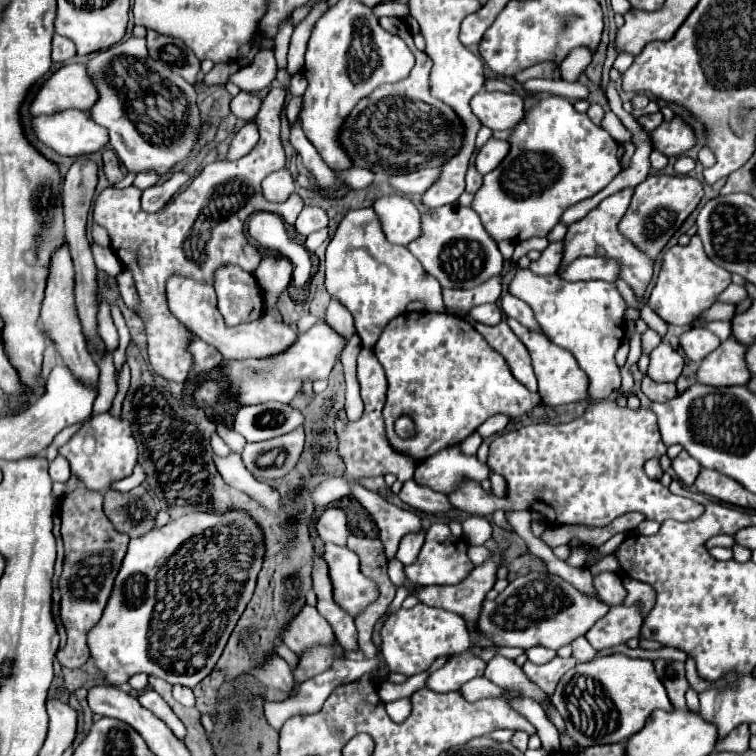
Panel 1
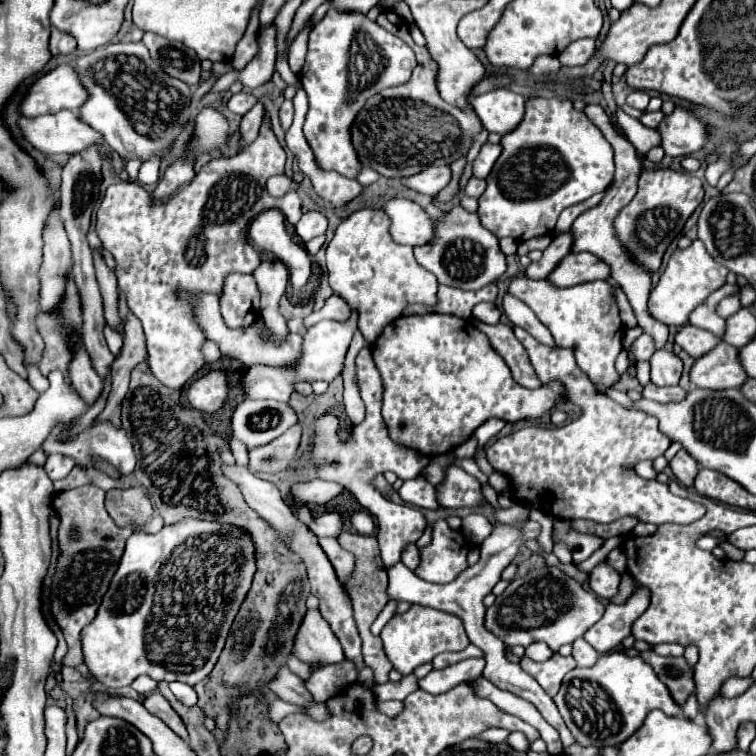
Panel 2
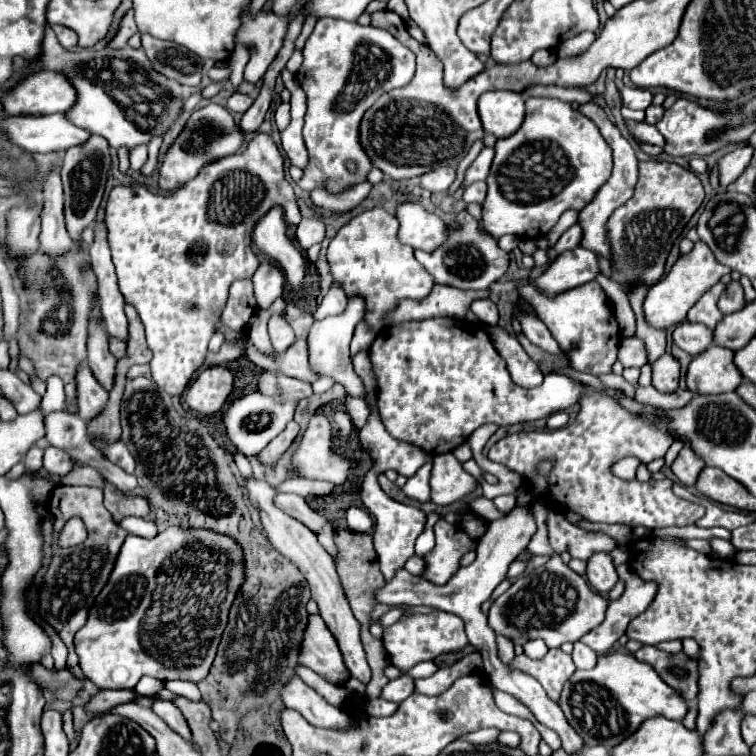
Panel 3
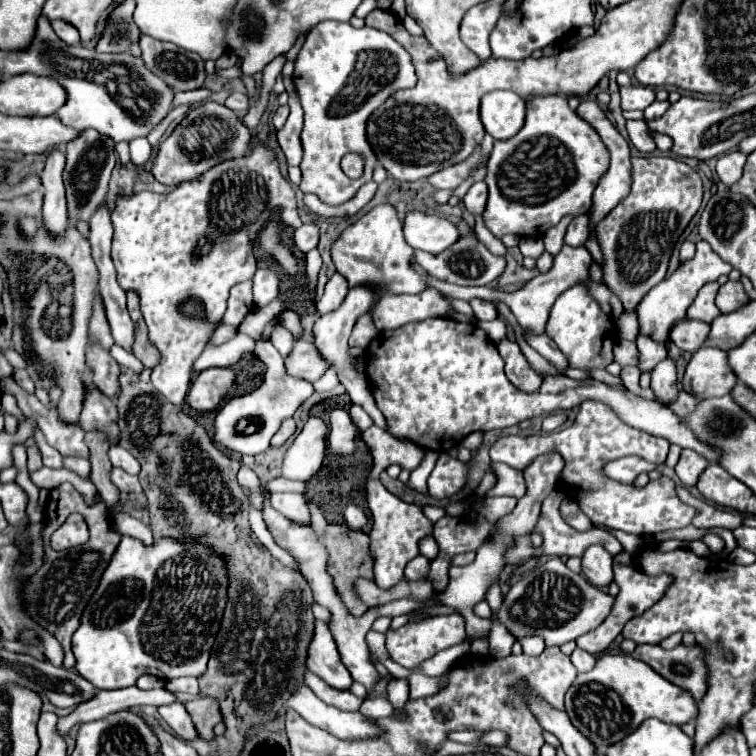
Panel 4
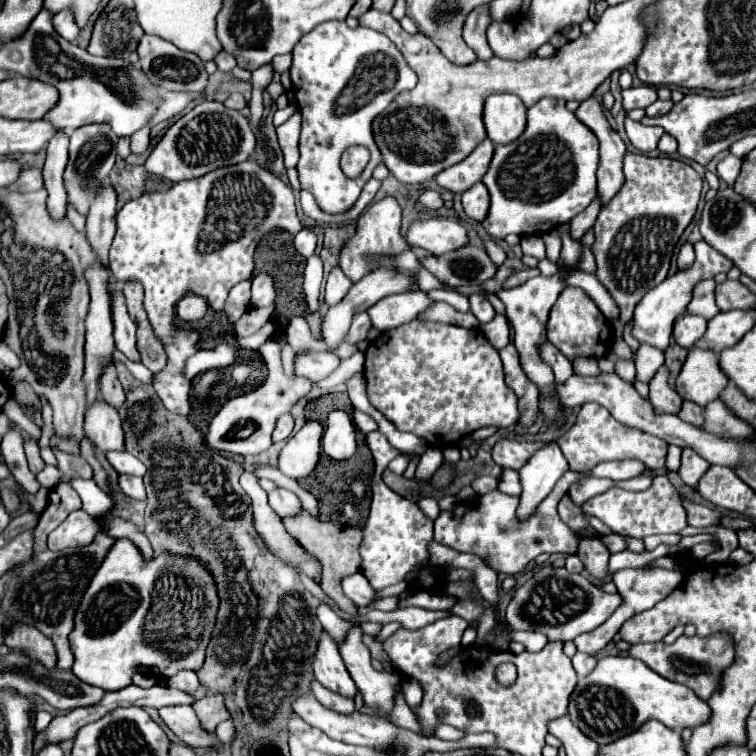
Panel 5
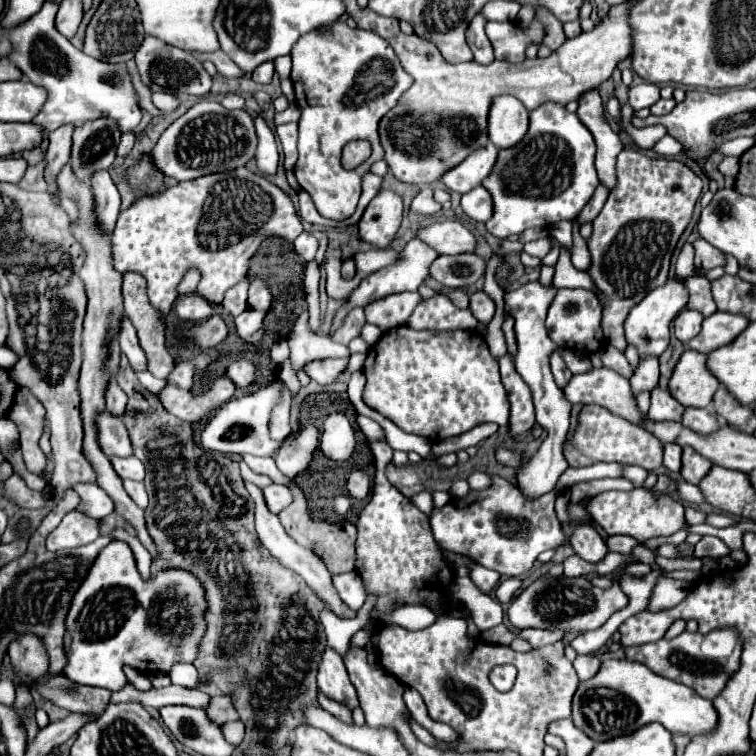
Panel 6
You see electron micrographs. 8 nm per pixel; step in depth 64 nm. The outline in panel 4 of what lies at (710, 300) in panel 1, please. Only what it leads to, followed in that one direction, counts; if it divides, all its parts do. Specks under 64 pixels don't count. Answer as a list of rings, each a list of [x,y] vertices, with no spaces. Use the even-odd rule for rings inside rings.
[[[698,240],[696,242],[696,256],[692,260],[680,264],[672,276],[664,278],[660,284],[656,284],[638,304],[636,316],[638,316],[638,324],[640,324],[640,334],[650,336],[656,342],[664,344],[670,336],[674,322],[686,318],[686,310],[694,302],[698,290],[706,282],[714,282],[714,280],[718,280],[718,276],[730,274],[730,270],[732,270],[732,266],[728,262],[722,262],[722,258],[718,258],[718,254],[714,254],[714,250],[704,240]]]

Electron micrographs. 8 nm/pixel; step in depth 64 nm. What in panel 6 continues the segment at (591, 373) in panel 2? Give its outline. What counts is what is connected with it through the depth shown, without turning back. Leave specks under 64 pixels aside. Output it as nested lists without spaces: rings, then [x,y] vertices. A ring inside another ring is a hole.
[[[574,288],[574,290],[558,290],[546,316],[546,330],[550,338],[560,346],[560,348],[580,348],[580,350],[592,350],[598,352],[606,346],[606,338],[600,330],[600,304],[598,298],[584,288]]]

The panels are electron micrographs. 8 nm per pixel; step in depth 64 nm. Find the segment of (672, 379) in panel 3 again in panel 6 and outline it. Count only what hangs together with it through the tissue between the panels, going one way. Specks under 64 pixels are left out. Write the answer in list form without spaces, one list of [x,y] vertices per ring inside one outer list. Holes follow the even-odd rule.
[[[652,390],[652,404],[648,410],[648,418],[652,422],[680,422],[682,414],[684,406],[678,406],[678,402],[668,394],[668,390]]]

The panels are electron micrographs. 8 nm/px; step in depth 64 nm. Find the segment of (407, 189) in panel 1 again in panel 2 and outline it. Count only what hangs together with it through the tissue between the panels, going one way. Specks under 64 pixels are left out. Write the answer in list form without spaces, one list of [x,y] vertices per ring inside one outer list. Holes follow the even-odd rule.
[[[426,166],[420,174],[402,178],[402,182],[416,192],[434,196],[434,194],[438,194],[438,190],[444,190],[448,186],[450,178],[452,178],[452,174],[450,174],[448,166]]]

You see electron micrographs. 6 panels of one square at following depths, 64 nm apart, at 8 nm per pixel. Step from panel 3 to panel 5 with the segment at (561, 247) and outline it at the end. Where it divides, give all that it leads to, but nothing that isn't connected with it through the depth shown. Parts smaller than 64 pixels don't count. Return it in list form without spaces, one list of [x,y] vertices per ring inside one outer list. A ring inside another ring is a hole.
[[[596,196],[596,198],[590,202],[590,206],[588,206],[586,210],[582,210],[582,214],[578,214],[578,216],[572,218],[572,222],[570,222],[570,234],[572,234],[574,240],[580,240],[582,234],[584,234],[588,228],[594,226],[594,220],[596,220],[600,208],[602,208],[602,202],[600,202],[600,198]]]

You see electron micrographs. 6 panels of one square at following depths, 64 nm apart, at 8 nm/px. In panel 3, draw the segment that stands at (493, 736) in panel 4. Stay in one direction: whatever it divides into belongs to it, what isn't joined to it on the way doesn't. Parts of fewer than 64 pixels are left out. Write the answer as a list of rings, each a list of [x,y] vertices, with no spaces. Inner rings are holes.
[[[502,731],[497,742],[511,748],[517,748],[520,744],[520,736],[515,732]]]

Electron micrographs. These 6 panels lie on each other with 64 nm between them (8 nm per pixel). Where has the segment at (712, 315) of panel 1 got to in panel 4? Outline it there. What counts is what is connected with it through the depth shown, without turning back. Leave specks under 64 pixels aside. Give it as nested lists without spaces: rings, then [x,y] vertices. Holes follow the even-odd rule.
[[[728,280],[724,286],[720,286],[718,296],[716,296],[716,306],[720,308],[720,312],[734,312],[738,310],[738,306],[748,304],[750,298],[744,292],[742,282],[732,282]]]

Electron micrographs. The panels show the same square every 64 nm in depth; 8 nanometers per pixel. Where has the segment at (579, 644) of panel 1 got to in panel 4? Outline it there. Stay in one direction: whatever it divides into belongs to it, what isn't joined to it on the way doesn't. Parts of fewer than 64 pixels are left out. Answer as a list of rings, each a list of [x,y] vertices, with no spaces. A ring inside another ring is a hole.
[[[576,648],[570,658],[572,658],[572,664],[576,666],[578,672],[588,672],[596,664],[596,656],[592,656],[592,654],[588,654],[586,650],[580,650],[580,648]]]

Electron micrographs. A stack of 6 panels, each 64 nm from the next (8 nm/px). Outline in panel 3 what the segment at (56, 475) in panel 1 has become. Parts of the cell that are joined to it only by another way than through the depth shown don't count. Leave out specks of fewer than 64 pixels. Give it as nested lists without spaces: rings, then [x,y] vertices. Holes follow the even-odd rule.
[[[54,446],[44,448],[44,468],[54,474],[68,474],[72,470],[72,458]]]

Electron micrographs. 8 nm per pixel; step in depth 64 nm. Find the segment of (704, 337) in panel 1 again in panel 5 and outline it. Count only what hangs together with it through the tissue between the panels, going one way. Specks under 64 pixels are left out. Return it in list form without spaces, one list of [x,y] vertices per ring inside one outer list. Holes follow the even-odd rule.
[[[682,314],[674,324],[674,338],[684,348],[692,348],[694,342],[702,338],[704,332],[706,332],[706,318],[702,316]]]

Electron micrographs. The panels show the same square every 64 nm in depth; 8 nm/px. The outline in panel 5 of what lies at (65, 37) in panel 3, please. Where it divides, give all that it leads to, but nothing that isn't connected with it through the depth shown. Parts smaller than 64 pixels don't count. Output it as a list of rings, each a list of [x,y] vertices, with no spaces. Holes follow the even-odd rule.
[[[70,10],[58,12],[58,14],[52,18],[52,24],[54,24],[56,32],[58,32],[62,38],[70,40],[70,42],[72,42],[72,40],[78,36],[78,32],[80,32],[78,24],[74,22],[74,14],[70,14]]]

